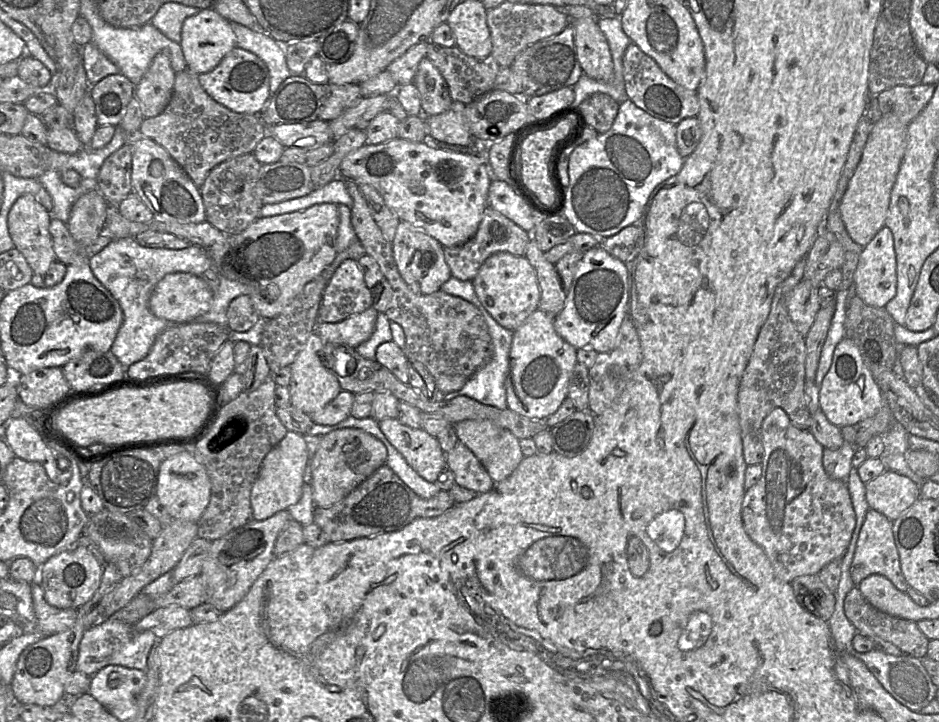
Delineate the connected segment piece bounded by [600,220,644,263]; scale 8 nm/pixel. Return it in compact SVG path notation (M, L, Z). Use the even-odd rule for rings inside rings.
M642 220L623 228L613 236L603 239L600 245L623 263L632 262L644 245Z

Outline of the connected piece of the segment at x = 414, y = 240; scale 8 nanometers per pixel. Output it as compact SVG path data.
M401 221L399 223L392 242L392 250L401 277L416 293L424 295L434 293L452 277L441 243L409 222Z

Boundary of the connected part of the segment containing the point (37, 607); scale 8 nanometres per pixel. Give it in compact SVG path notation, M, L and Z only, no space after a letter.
M39 580L31 583L32 601L38 625L44 635L52 635L71 627L77 618L77 609L61 609L50 605Z

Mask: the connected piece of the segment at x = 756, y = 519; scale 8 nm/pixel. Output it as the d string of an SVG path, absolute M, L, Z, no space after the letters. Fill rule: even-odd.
M782 408L773 409L762 423L764 456L759 481L745 491L742 522L748 536L766 553L775 576L787 583L802 575L819 574L822 568L845 554L855 528L856 516L846 482L833 479L823 467L824 447L810 430L795 427Z

